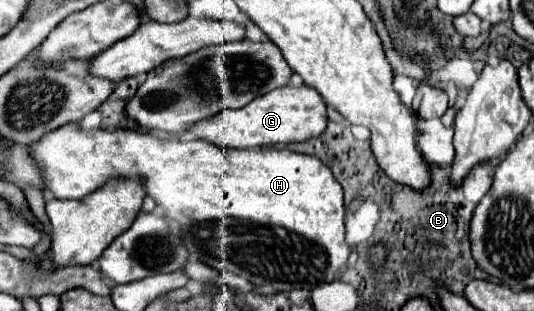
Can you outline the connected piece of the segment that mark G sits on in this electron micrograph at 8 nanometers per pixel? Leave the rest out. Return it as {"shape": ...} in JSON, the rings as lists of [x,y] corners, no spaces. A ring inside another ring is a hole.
{"shape":[[[303,84],[299,88],[277,88],[273,92],[267,92],[265,96],[257,96],[257,100],[237,110],[223,110],[209,120],[201,120],[189,126],[189,132],[193,132],[201,140],[215,142],[219,148],[225,150],[259,150],[265,146],[291,144],[315,138],[325,130],[325,126],[327,114],[319,92]]]}

